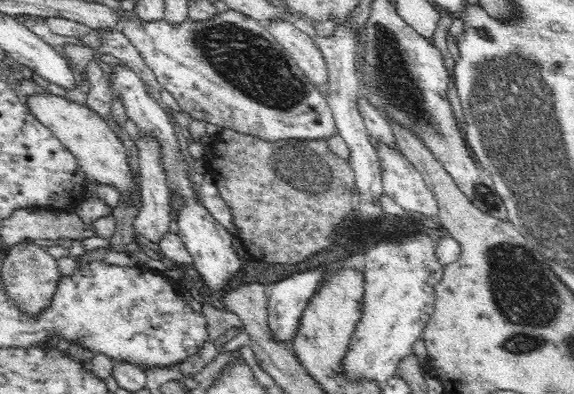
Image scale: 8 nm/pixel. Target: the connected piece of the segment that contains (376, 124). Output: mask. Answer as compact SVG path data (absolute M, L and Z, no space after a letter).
M359 96L357 101L357 108L362 116L364 127L368 130L368 135L373 135L380 141L380 144L385 145L386 148L395 149L399 151L396 144L396 138L393 134L389 119L384 117L384 114L364 97Z

